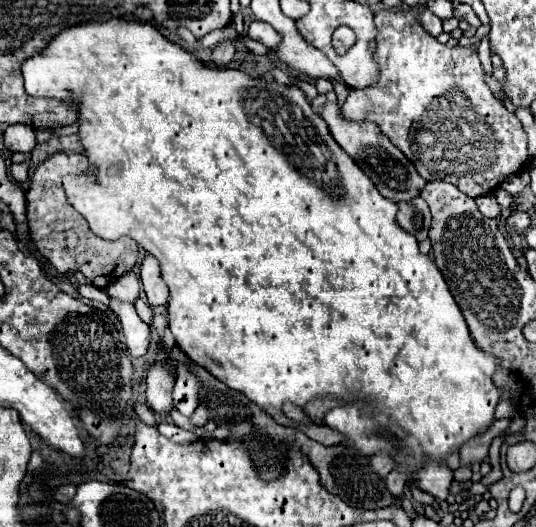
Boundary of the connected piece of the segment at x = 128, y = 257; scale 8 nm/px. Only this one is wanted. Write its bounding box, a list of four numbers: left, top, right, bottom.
[26,152,138,288]

